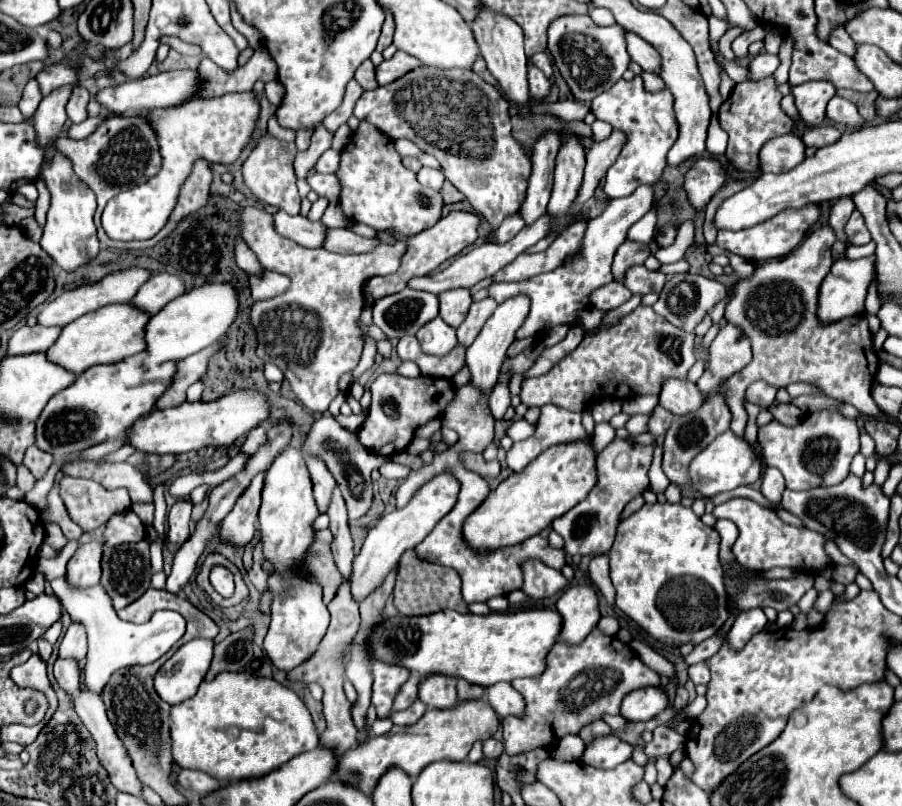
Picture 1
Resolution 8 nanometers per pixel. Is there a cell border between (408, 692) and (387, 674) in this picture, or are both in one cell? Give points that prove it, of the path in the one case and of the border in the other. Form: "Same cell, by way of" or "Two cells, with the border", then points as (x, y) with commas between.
Two cells, with the border (392, 712), (396, 693), (411, 677), (412, 673)

